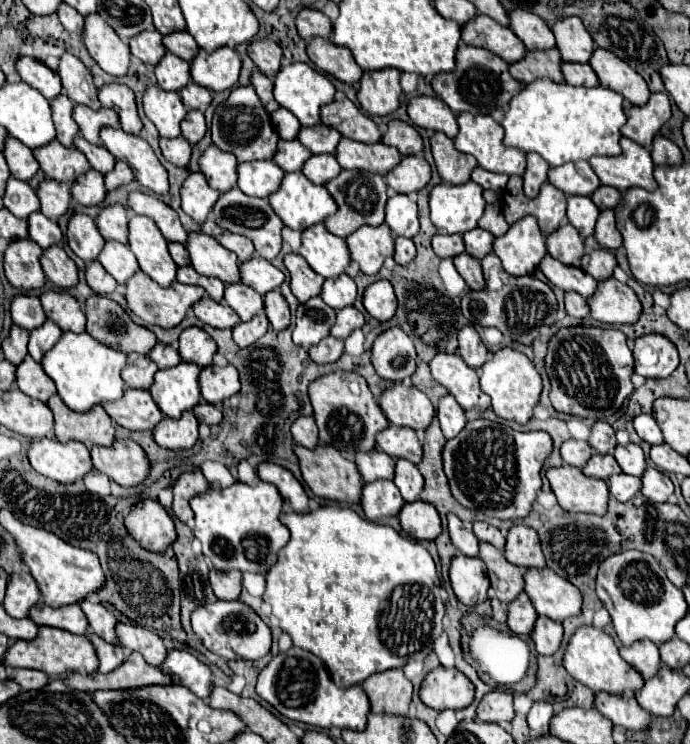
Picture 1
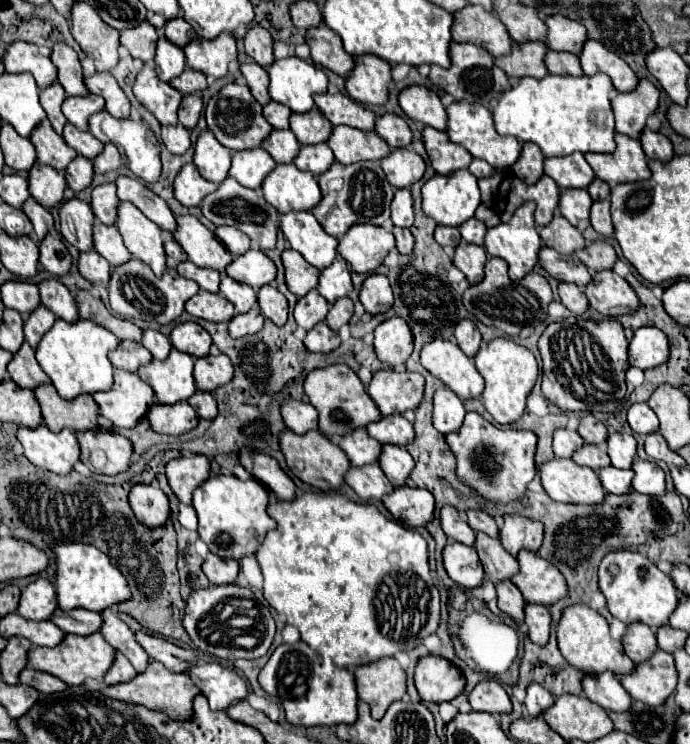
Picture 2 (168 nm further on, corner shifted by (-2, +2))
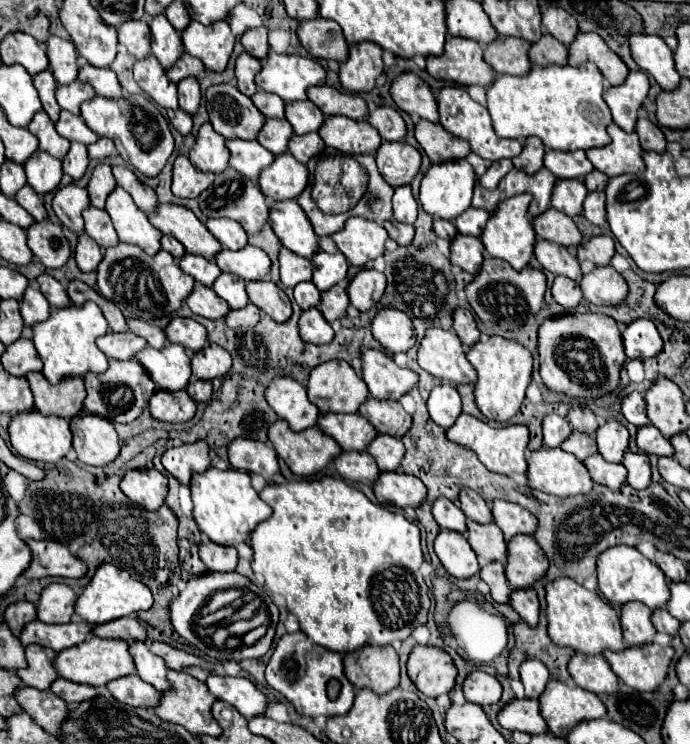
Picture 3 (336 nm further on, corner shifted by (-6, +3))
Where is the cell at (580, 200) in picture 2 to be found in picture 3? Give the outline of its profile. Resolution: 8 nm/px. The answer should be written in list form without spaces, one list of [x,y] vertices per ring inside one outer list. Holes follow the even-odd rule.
[[[556,179],[552,191],[552,207],[564,211],[568,217],[582,215],[582,203],[588,195],[588,189],[578,179]]]

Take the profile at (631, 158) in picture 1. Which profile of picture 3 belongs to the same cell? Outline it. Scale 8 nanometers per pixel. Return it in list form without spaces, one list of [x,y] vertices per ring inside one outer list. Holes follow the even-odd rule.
[[[614,123],[608,125],[608,135],[612,141],[598,149],[588,149],[586,155],[594,169],[606,173],[608,177],[624,175],[624,173],[642,173],[642,147],[638,143],[636,133],[626,133]]]

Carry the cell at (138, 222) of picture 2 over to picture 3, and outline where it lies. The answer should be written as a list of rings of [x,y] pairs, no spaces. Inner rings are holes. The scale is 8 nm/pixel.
[[[116,187],[108,195],[104,209],[110,215],[120,241],[138,245],[148,255],[156,255],[160,251],[162,233],[150,225],[146,213],[134,205],[132,197],[122,187]]]

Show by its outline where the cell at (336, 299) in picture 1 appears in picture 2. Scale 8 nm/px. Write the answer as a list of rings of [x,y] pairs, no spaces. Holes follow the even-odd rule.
[[[336,258],[328,268],[324,268],[320,272],[318,292],[328,300],[328,304],[336,302],[338,298],[348,296],[352,290],[354,290],[354,286],[352,286],[350,270],[348,270],[344,260]]]

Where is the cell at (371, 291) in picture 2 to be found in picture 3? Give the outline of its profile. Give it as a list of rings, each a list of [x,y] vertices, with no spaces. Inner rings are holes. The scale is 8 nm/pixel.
[[[360,269],[348,283],[348,297],[350,303],[358,311],[368,311],[372,305],[380,301],[386,289],[386,279],[382,273],[374,269]]]

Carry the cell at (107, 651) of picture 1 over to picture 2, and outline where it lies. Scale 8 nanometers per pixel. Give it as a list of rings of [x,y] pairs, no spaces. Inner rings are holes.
[[[116,652],[116,660],[112,662],[112,668],[106,672],[104,676],[104,684],[118,684],[118,682],[126,682],[130,678],[136,676],[136,670],[132,668],[132,664],[126,660],[126,656],[122,652]]]

